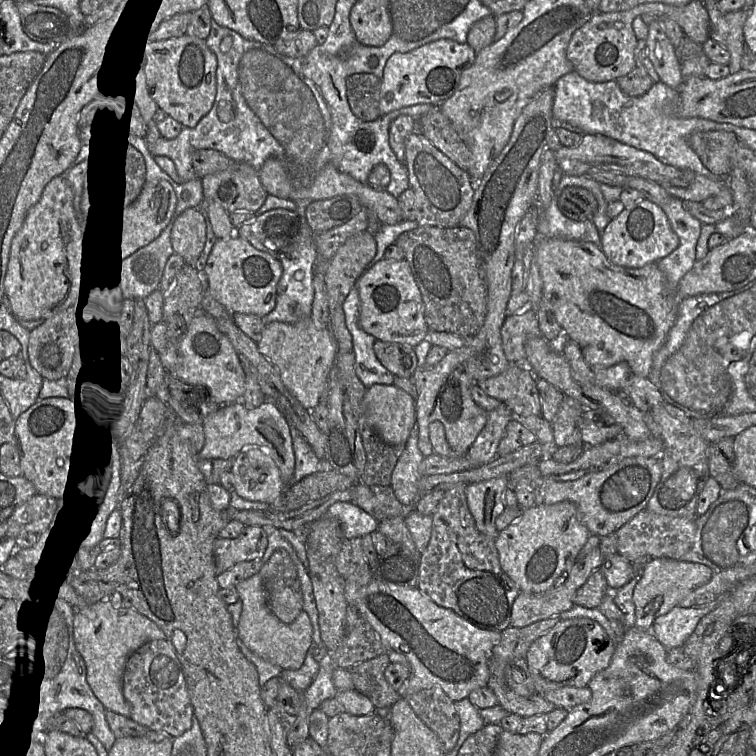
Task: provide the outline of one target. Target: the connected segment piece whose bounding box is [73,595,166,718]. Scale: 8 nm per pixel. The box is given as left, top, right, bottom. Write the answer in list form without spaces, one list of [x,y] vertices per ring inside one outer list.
[[[114,595],[82,609],[74,610],[73,637],[76,649],[85,661],[87,682],[106,710],[129,717],[131,706],[123,695],[123,673],[133,652],[149,641],[166,639],[164,632],[146,616]]]

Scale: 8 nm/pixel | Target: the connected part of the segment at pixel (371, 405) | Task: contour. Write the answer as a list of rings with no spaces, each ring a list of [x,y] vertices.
[[[374,384],[363,400],[365,419],[382,441],[405,445],[415,426],[415,399],[393,384]]]

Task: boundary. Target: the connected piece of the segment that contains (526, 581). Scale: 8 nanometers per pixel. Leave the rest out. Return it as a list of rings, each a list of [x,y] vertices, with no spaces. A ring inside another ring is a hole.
[[[537,503],[523,509],[515,522],[498,532],[495,547],[501,568],[514,581],[520,592],[542,593],[563,579],[590,534],[577,519],[574,503]]]

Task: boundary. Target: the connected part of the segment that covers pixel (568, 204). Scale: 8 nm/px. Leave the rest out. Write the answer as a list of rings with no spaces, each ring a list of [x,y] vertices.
[[[566,187],[560,194],[558,206],[561,213],[574,221],[591,220],[597,208],[597,201],[586,188]]]

